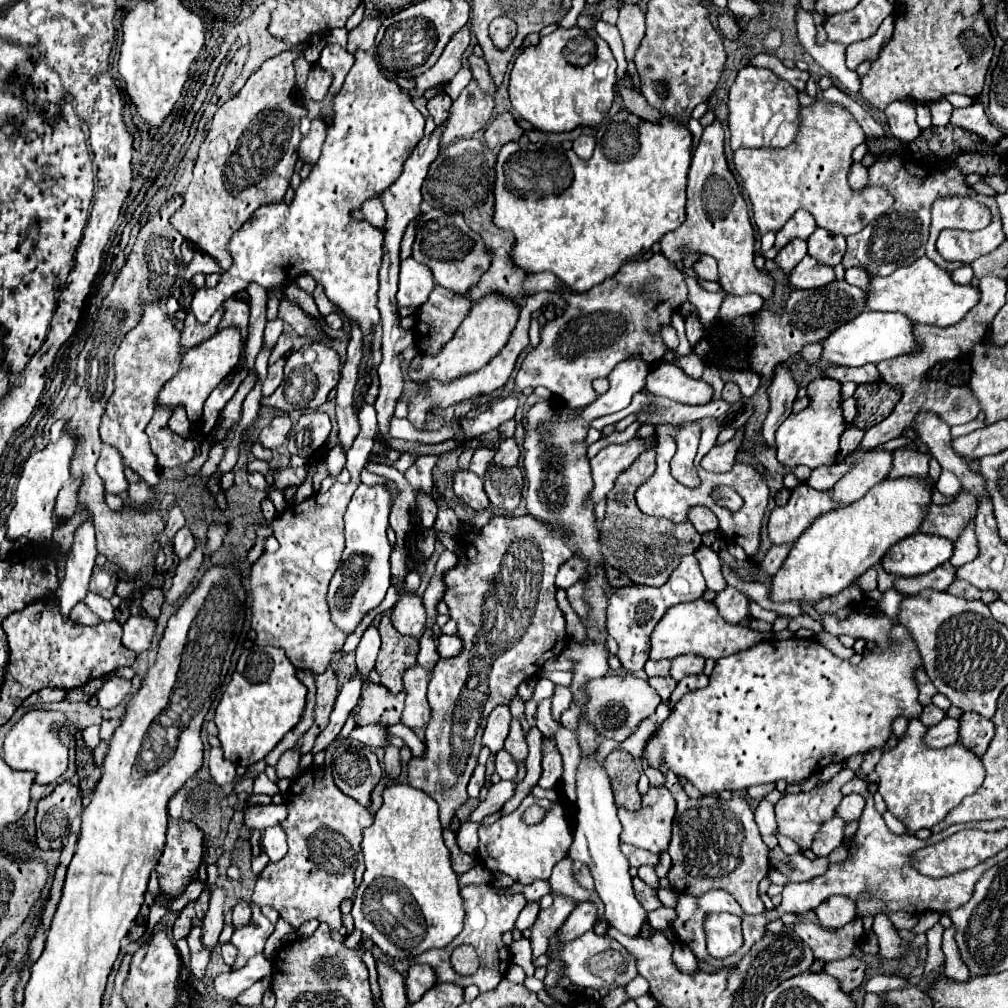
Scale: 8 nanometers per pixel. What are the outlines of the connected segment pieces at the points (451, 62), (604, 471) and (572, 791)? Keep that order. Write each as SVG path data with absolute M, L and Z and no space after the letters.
M462 27L452 35L452 39L446 45L438 63L434 67L430 67L426 73L422 73L420 77L416 77L416 81L414 81L416 85L412 91L408 91L408 95L412 99L416 99L416 97L422 97L422 93L426 89L448 83L462 67L462 55L468 49L468 45L470 45L470 29Z
M634 437L628 443L608 445L600 449L598 455L590 459L592 477L594 477L594 489L590 493L590 501L598 503L606 499L606 493L614 485L614 477L618 477L622 469L630 467L638 459L638 455L650 447L656 447L656 441Z
M561 727L554 735L556 745L563 760L562 791L570 801L576 801L576 765L580 759L580 747L574 733Z

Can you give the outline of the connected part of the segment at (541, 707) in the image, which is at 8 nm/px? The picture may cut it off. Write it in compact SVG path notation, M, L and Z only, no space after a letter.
M542 699L536 707L536 725L538 729L542 731L544 737L552 737L554 731L560 727L554 719L552 719L552 713L550 713L550 703L552 699Z

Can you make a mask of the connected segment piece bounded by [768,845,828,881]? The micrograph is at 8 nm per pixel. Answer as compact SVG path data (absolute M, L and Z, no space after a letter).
M780 845L768 851L768 863L770 863L770 869L784 873L788 881L808 881L816 877L816 873L824 873L824 869L828 869L826 857L816 857L814 861L810 861L802 853L786 855L780 849Z

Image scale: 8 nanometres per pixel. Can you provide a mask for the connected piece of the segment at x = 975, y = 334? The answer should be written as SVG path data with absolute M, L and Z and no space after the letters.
M982 277L978 287L980 287L982 297L980 297L978 305L972 307L970 313L960 323L950 325L950 327L914 325L914 333L922 343L922 351L914 353L912 357L898 357L892 361L880 361L876 365L880 379L892 387L898 387L902 391L902 397L898 401L898 405L894 407L894 411L880 425L870 427L864 433L864 439L858 445L858 449L874 449L878 445L884 445L890 439L902 437L906 429L912 429L914 419L920 413L934 413L950 427L976 419L976 415L980 411L980 403L970 389L970 361L964 357L974 349L974 345L978 341L984 339L994 315L1006 303L1006 299L1004 299L1006 281L1000 277Z

